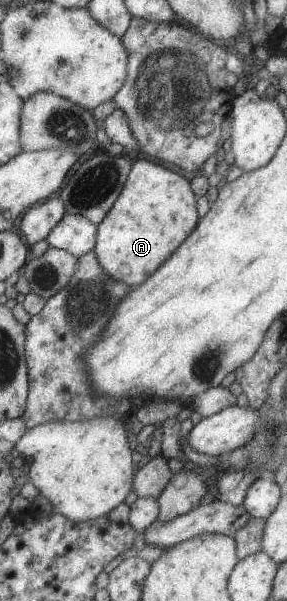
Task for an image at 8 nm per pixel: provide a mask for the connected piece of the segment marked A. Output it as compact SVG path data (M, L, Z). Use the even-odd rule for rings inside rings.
M134 156L116 202L96 225L97 236L93 250L102 268L112 278L125 282L131 288L141 285L194 230L198 222L195 201L190 183L184 176L163 168L160 163L148 158Z

